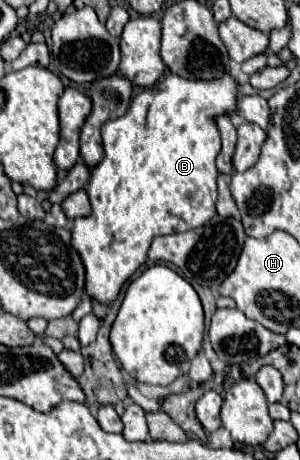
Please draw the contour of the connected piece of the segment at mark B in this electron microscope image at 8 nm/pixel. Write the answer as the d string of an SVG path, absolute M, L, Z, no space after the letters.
M169 73L161 83L157 83L157 87L151 87L151 89L143 89L139 95L135 95L131 99L131 105L127 109L127 113L123 117L117 117L113 121L107 121L103 127L101 127L101 135L103 135L103 145L105 145L105 157L103 161L93 169L91 173L91 179L89 179L89 199L91 199L91 207L93 207L93 213L89 217L83 217L83 219L75 219L73 221L73 247L79 251L83 263L85 263L85 271L87 271L87 281L85 281L85 289L87 293L101 301L101 303L111 303L123 283L145 263L147 259L147 249L151 245L151 241L159 235L171 235L171 233L181 233L181 231L189 231L193 227L199 227L203 225L205 221L209 221L217 211L215 211L215 201L217 201L217 167L215 167L215 157L221 149L221 135L219 135L219 129L215 125L215 117L221 115L221 99L229 99L229 113L235 113L237 111L237 87L239 83L235 81L233 75L229 73L223 73L221 77L217 79L209 79L209 81L203 81L203 79L197 79L197 81L189 81L189 79L183 79L179 75L173 75Z

